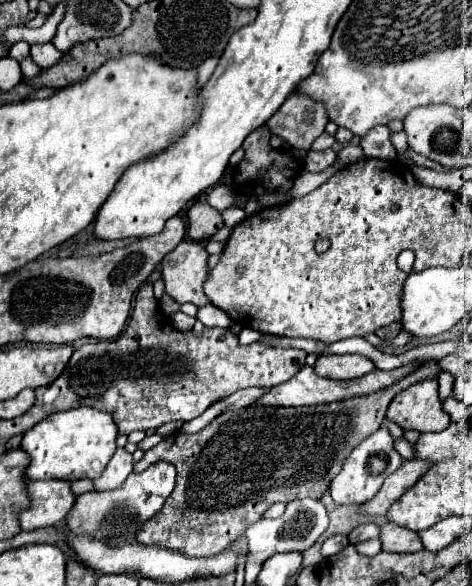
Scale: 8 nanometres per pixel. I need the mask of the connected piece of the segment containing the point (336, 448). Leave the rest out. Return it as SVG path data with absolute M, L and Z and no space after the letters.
M425 361L395 385L369 395L309 407L245 407L237 411L225 411L197 435L173 433L165 437L159 445L149 449L141 461L135 463L135 471L145 471L155 461L173 463L177 469L177 483L173 493L167 497L163 509L141 527L141 533L137 533L139 543L179 551L189 557L209 557L227 549L273 503L289 503L293 499L305 497L321 499L333 477L341 471L349 453L381 427L391 399L409 385L421 379L437 377L439 373L441 367L437 361Z

